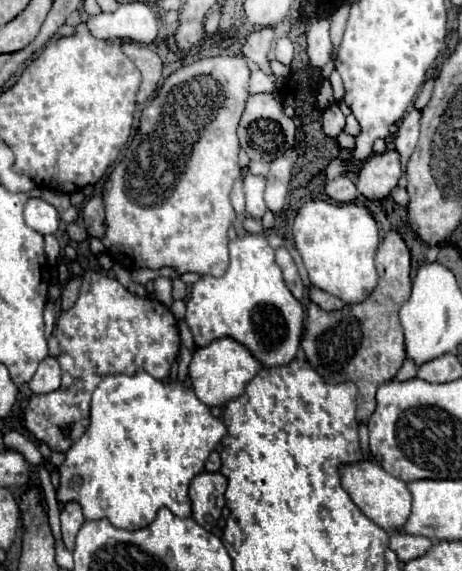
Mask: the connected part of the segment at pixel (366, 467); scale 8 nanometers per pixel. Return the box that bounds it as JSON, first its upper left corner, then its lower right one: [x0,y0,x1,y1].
[340,460,412,532]

